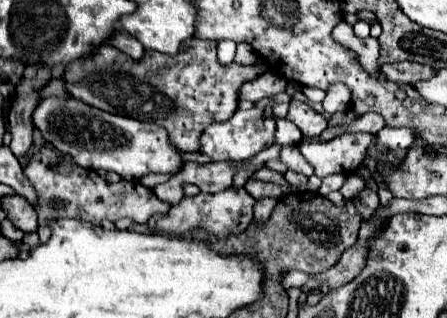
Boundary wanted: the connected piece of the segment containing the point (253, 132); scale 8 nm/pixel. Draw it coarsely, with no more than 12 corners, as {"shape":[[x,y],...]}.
{"shape":[[265,97],[223,125],[209,125],[201,151],[245,161],[273,145],[275,115]]}

